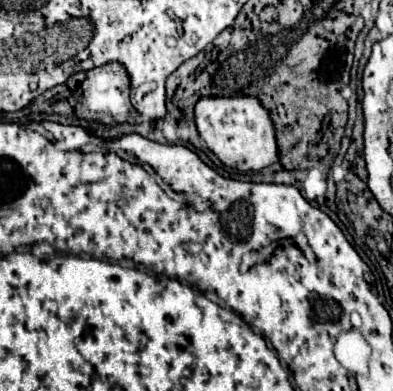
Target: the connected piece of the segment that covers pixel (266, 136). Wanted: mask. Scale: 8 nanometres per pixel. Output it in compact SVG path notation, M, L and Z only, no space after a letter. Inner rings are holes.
M252 96L200 98L198 104L194 106L194 114L200 138L224 166L236 168L240 172L252 172L262 170L280 160L272 118L258 98Z

